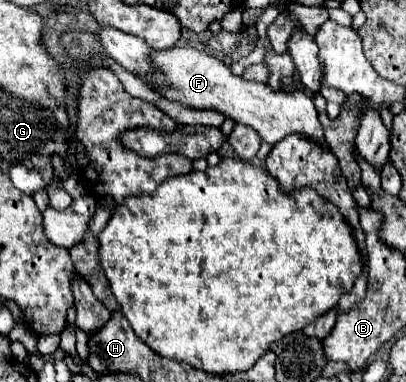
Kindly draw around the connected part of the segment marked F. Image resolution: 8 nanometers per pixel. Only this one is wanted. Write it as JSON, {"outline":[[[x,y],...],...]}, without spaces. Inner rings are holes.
{"outline":[[[173,47],[167,51],[151,51],[151,75],[141,77],[143,83],[149,83],[153,91],[169,101],[179,101],[193,109],[215,109],[253,127],[263,141],[277,143],[291,133],[305,133],[309,139],[323,143],[323,129],[317,119],[313,101],[303,91],[273,91],[257,81],[245,81],[235,77],[229,67],[211,53],[193,49],[193,47]]]}

